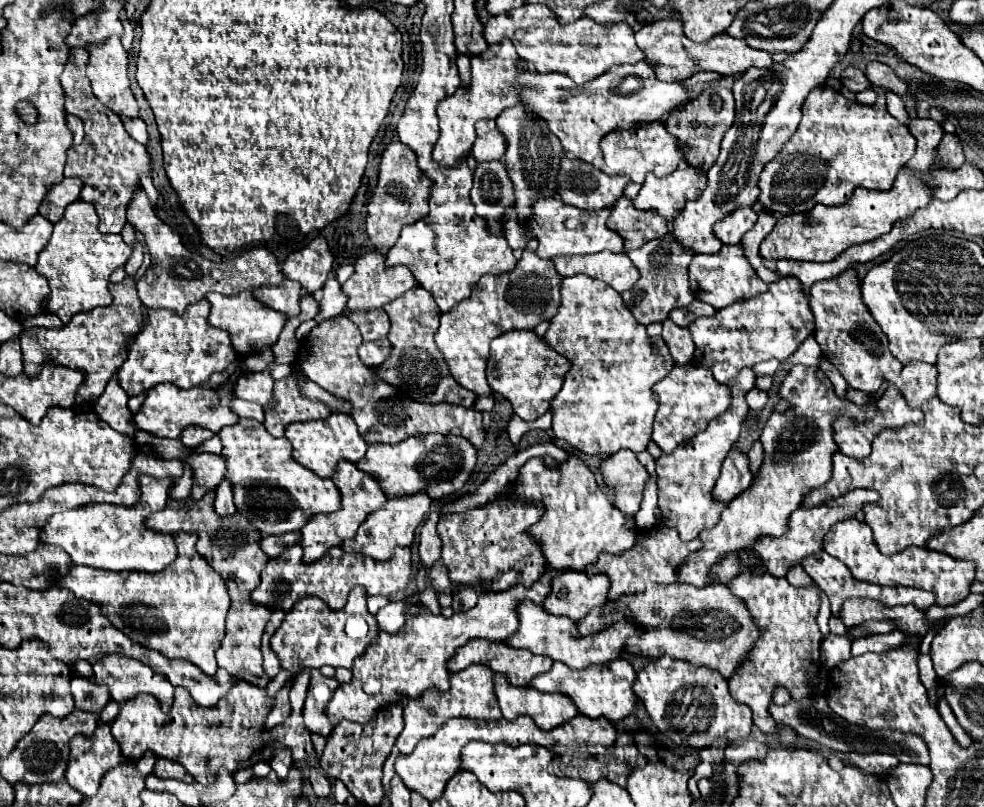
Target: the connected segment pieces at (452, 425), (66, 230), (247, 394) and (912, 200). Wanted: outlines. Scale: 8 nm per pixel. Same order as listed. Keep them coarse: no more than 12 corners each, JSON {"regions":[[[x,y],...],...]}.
{"regions":[[[324,319],[298,361],[350,401],[368,445],[412,435],[484,443],[482,413],[404,397],[366,367],[356,325]],[[68,205],[34,269],[44,311],[66,325],[106,307],[132,249],[102,235],[94,205]],[[270,371],[246,373],[236,383],[236,397],[268,403],[274,379]],[[902,167],[890,191],[780,217],[760,257],[826,263],[932,201]]]}

